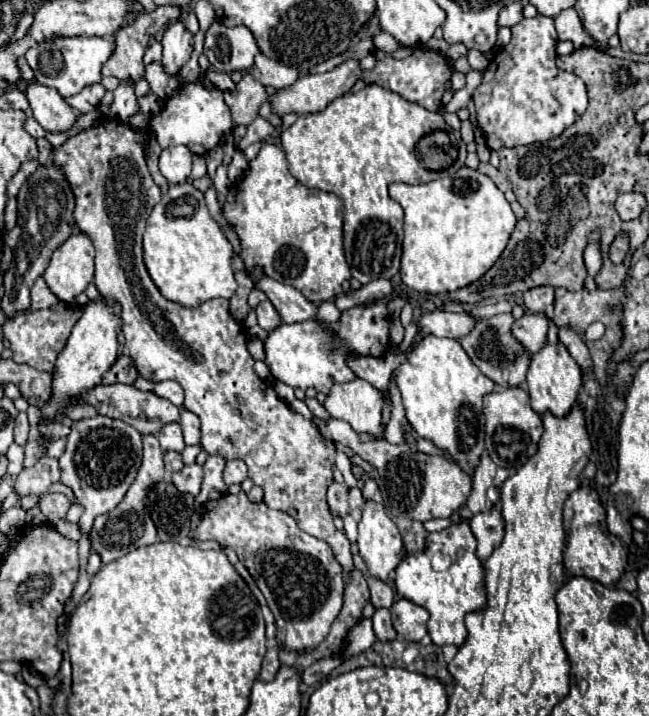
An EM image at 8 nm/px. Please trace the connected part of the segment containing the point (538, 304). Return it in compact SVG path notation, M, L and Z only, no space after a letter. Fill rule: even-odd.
M534 287L524 293L524 307L530 313L544 313L544 309L552 303L554 303L554 289L552 287Z

